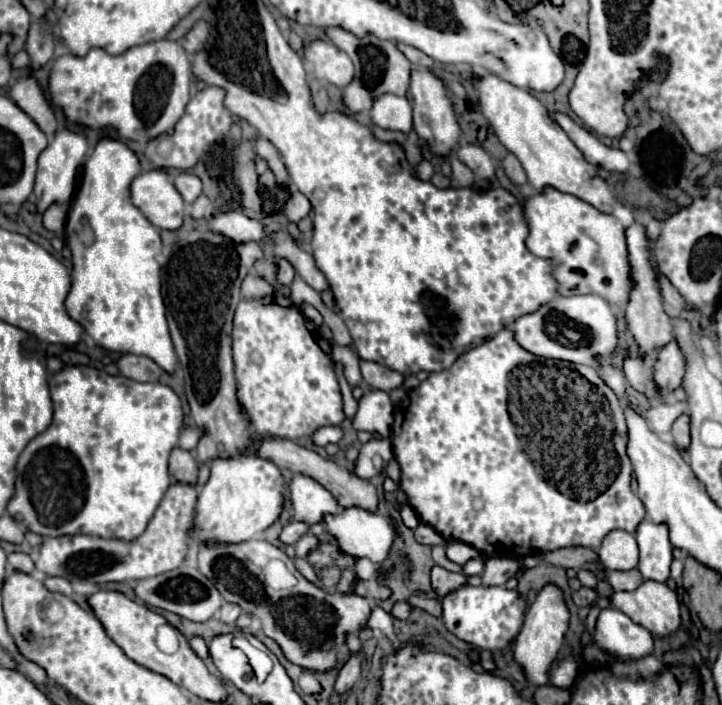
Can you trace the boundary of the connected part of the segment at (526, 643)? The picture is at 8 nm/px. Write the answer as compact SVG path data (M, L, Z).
M547 583L535 597L535 601L529 605L527 615L525 615L525 623L521 633L515 639L515 661L523 667L527 679L531 685L545 685L547 683L547 675L549 675L549 667L557 657L557 651L565 639L565 633L569 629L569 607L565 601L563 591L553 585Z

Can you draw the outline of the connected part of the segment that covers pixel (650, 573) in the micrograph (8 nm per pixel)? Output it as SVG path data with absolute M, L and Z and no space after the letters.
M643 519L637 525L635 539L639 545L639 565L643 579L667 581L669 579L669 565L673 561L673 545L669 543L669 529L665 523L655 525L649 519Z

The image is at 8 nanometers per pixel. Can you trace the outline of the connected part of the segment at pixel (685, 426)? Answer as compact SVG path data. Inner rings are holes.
M681 415L675 423L673 423L673 439L675 445L679 445L679 451L687 451L691 437L689 437L689 429L691 429L691 421L687 415Z

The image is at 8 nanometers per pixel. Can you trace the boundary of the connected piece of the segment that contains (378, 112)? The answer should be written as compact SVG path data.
M385 93L383 97L375 97L375 105L371 107L371 123L381 129L391 131L411 131L411 103L407 97Z

